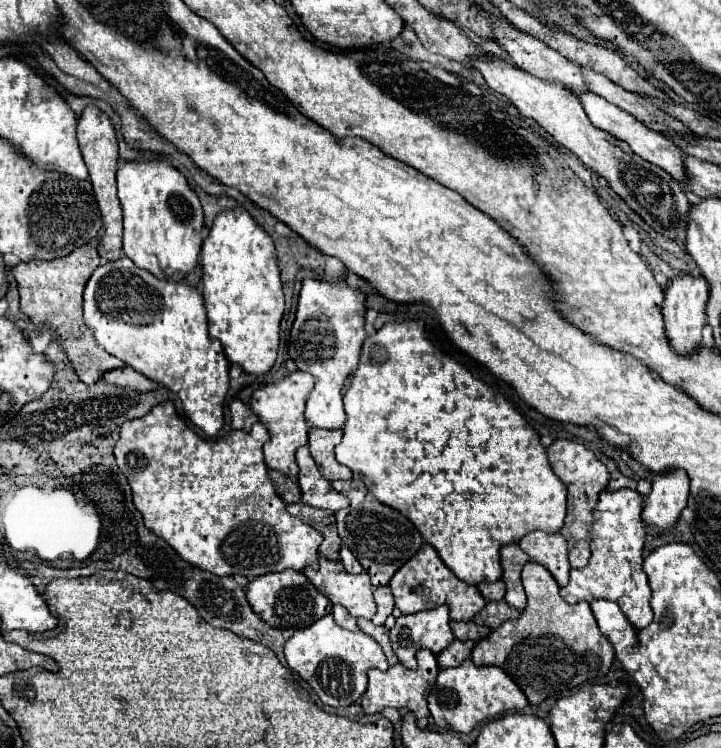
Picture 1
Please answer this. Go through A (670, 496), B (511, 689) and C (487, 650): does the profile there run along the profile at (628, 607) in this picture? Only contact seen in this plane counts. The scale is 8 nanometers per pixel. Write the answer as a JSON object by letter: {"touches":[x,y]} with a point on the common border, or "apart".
{"A":{"touches":[641,513]},"B":"apart","C":{"touches":[571,603]}}

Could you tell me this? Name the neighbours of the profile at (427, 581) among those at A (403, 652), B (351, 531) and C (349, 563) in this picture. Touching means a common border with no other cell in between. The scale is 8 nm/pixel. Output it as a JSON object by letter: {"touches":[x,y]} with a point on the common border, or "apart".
{"A":{"touches":[432,608]},"B":{"touches":[404,564]},"C":"apart"}

